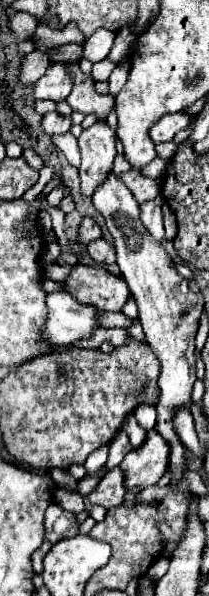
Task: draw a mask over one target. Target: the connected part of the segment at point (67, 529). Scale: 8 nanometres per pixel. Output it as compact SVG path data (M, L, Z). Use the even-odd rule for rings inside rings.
M51 504L47 508L47 514L45 514L45 540L43 540L43 546L39 550L35 550L33 556L31 556L33 570L37 574L41 574L41 568L43 568L41 560L51 550L51 546L57 544L63 538L71 538L71 536L77 536L77 534L79 534L79 522L77 522L75 514L63 510L59 504Z

